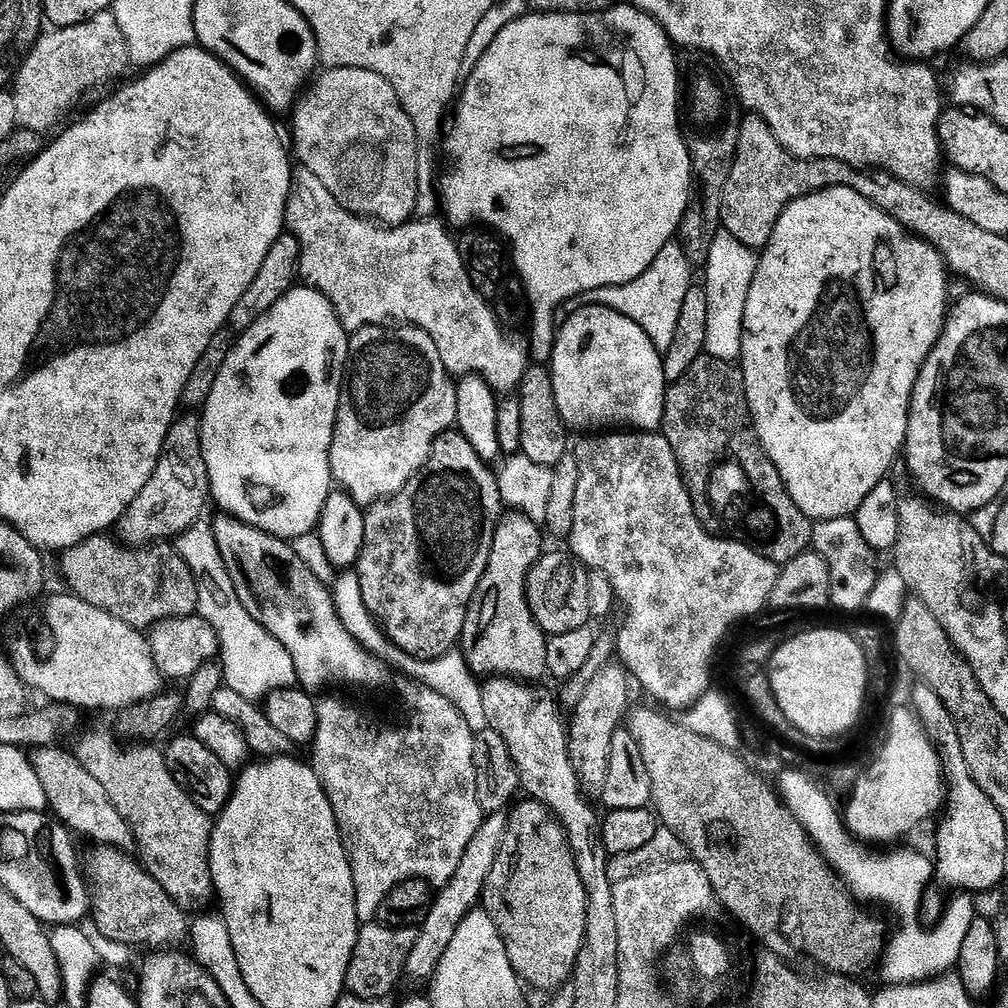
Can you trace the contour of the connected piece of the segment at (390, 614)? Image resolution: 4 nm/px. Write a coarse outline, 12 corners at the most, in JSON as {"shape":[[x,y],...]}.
{"shape":[[459,431],[364,512],[354,571],[406,654],[459,645],[497,477]]}

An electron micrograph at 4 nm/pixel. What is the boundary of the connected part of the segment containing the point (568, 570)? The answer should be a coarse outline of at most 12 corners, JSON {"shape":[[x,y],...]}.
{"shape":[[541,555],[528,572],[539,631],[571,630],[590,615],[589,569]]}

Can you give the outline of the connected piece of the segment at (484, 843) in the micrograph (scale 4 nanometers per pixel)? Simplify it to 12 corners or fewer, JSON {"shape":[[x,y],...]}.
{"shape":[[485,815],[422,917],[406,972],[427,981],[481,903],[508,830]]}

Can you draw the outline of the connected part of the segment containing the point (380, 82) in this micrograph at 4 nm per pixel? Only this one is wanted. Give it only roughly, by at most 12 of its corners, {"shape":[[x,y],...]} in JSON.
{"shape":[[330,68],[291,109],[344,211],[413,219],[418,141],[386,78]]}

